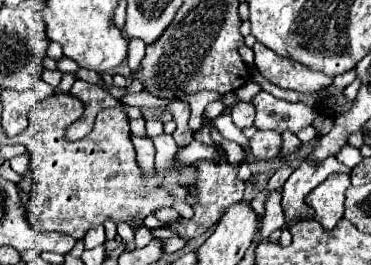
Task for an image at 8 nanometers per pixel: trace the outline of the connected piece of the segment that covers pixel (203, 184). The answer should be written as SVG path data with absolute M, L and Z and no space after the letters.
M213 121L203 123L203 127L193 135L195 141L199 141L199 143L203 143L203 145L213 145L213 147L217 147L217 151L219 151L219 159L217 159L217 161L201 159L201 161L195 161L195 163L193 163L193 169L195 169L197 179L195 179L195 185L193 185L195 203L193 203L191 207L195 209L195 215L193 215L191 219L179 217L177 221L165 225L169 231L177 233L177 237L181 237L181 239L185 239L185 241L207 235L207 231L211 231L211 229L215 227L215 223L219 221L219 217L223 215L221 211L225 211L229 205L241 201L243 195L245 195L245 181L241 181L241 179L237 177L237 173L231 169L231 165L227 163L227 155L225 155L225 151L223 151L223 147L217 145L217 143L211 139L211 129L213 129Z

